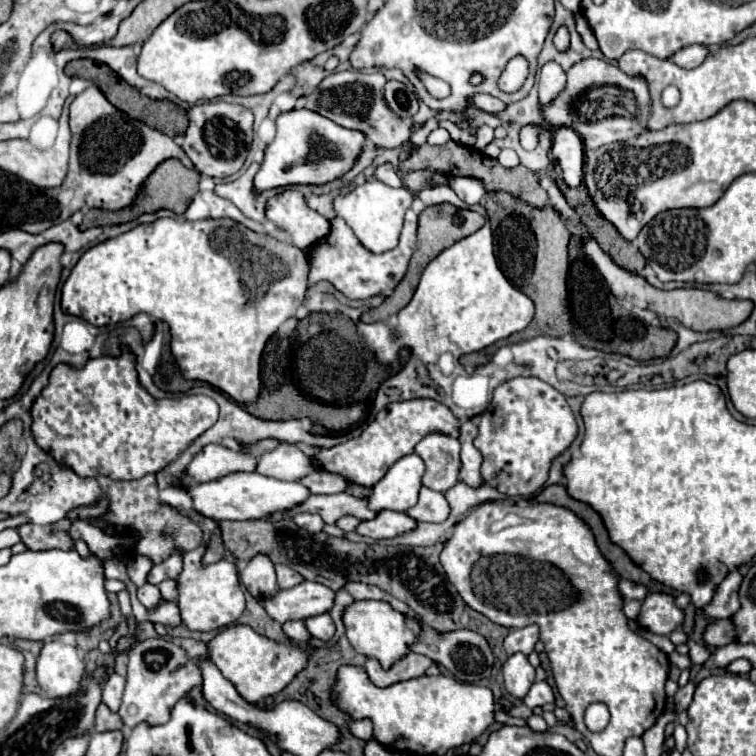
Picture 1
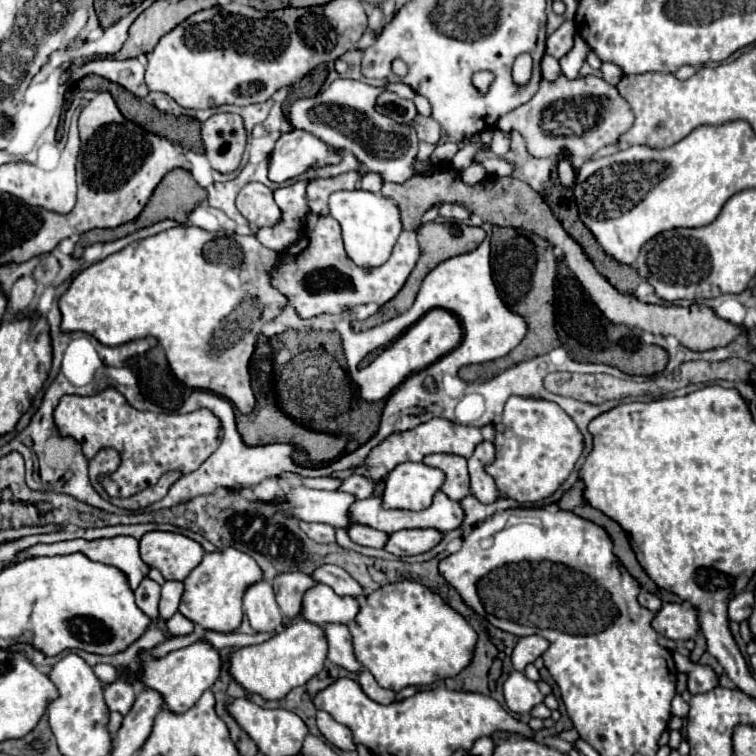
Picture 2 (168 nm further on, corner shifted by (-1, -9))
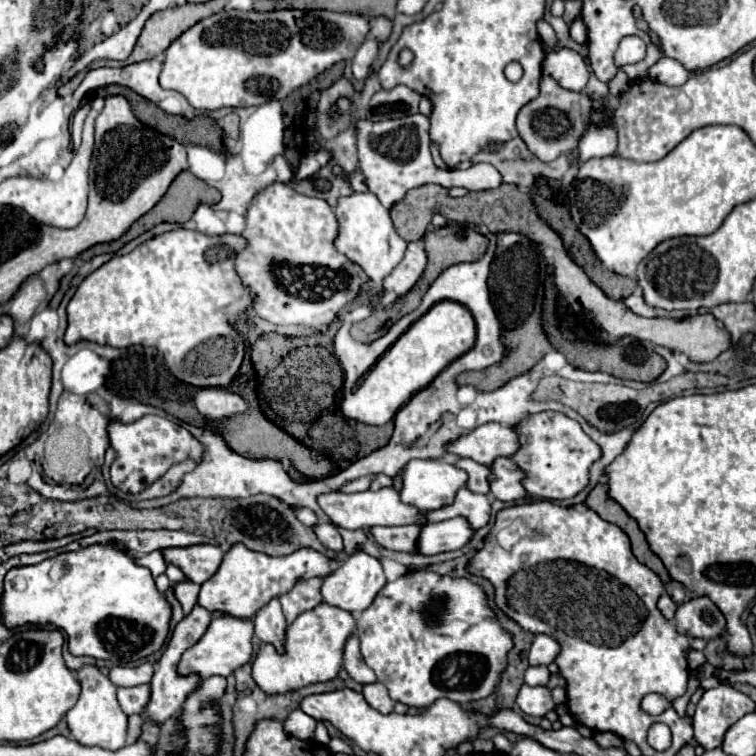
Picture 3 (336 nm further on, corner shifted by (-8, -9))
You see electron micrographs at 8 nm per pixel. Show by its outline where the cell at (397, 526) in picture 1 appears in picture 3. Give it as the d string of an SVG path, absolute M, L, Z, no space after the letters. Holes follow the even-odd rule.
M453 517L439 523L429 523L421 529L419 535L419 553L421 555L437 555L443 551L457 551L465 547L475 529L469 527L465 517Z

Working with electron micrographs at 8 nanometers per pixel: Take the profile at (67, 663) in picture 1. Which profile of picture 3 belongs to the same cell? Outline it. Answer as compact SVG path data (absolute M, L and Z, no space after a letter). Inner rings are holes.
M83 667L79 673L81 695L75 707L67 713L67 723L71 737L87 747L101 747L107 751L119 751L127 745L127 715L121 711L117 701L117 687L109 681L109 677L101 675L97 667Z

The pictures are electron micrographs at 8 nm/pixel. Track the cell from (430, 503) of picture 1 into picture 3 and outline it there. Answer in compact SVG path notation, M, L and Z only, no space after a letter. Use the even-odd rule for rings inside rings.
M463 487L457 497L455 497L455 503L449 505L449 507L443 507L443 509L437 509L437 511L429 511L425 513L429 523L435 523L435 521L445 521L445 519L453 519L453 517L467 517L471 527L475 529L481 529L489 523L489 515L491 515L491 501L487 495L479 495L479 493L473 493L469 491L467 487Z

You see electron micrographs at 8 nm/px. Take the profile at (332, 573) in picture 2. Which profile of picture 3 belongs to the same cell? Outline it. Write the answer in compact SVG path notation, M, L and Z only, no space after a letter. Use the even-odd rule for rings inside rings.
M237 543L225 553L219 571L207 583L201 585L199 605L203 605L207 611L219 609L225 615L233 617L253 617L273 597L291 591L297 581L311 577L325 577L329 573L331 573L329 559L319 551L313 551L311 547L299 547L289 555L271 557L265 553L251 551L243 543Z

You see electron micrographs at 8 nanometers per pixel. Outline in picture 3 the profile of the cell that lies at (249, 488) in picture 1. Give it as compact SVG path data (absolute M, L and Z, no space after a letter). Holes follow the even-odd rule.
M385 487L381 491L363 491L363 493L327 493L319 497L321 509L329 515L329 519L345 529L369 529L375 525L427 525L425 513L413 505L405 505L399 499L399 491L393 487Z

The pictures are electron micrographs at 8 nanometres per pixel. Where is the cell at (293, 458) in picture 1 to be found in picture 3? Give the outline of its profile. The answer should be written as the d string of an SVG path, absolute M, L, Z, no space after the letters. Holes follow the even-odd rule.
M359 477L347 485L343 485L343 491L345 493L357 493L357 491L367 491L371 485L371 479L369 477Z

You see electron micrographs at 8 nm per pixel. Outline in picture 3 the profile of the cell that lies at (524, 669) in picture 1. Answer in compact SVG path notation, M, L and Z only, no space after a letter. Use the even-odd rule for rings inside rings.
M529 685L521 687L517 695L517 705L521 707L523 713L533 717L545 717L545 713L555 707L551 691L547 687L529 687Z

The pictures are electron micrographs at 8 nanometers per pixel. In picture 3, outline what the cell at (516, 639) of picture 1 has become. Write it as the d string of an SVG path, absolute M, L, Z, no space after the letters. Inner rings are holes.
M537 635L529 651L529 665L549 665L551 661L555 661L559 651L561 647L557 639L553 639L551 635Z

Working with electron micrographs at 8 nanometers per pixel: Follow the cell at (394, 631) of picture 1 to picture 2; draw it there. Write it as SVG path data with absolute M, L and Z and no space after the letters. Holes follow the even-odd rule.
M412 581L392 583L370 593L362 603L356 619L348 625L348 629L352 633L354 655L358 663L376 677L380 687L394 691L400 691L408 685L416 685L416 687L430 685L436 679L456 675L470 663L476 645L476 631L468 625L468 621L462 615L458 615L452 607L448 607L440 599L440 595Z

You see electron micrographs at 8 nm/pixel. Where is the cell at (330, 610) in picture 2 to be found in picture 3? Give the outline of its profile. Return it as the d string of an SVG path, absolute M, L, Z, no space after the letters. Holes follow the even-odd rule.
M357 547L343 563L339 563L339 567L335 567L325 579L323 579L323 587L321 587L321 595L323 595L323 601L327 601L329 605L335 605L335 607L341 607L345 611L351 611L351 613L361 613L365 611L375 595L379 593L379 589L387 583L385 579L385 573L383 573L383 567L381 567L381 561L369 553L365 553L361 547Z

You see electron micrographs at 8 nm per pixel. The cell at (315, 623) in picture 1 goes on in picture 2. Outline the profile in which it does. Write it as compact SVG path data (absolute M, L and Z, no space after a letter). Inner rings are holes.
M328 623L324 633L328 637L328 659L340 667L346 667L348 671L358 671L360 663L354 657L352 635L348 627L342 623Z

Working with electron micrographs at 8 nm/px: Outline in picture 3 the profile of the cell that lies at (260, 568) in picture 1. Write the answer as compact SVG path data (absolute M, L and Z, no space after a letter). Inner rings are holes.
M271 599L265 607L261 607L257 611L257 615L253 617L253 623L255 623L255 635L263 643L271 643L279 653L285 651L285 627L287 627L287 623L285 623L279 599Z

